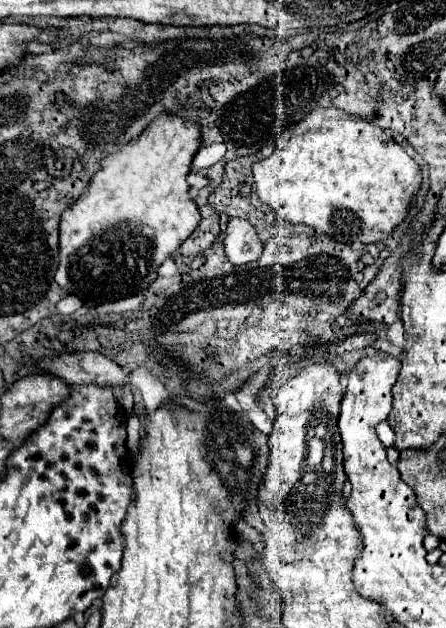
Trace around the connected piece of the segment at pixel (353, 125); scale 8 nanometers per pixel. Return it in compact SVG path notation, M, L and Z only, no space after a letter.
M316 108L302 122L280 134L276 152L252 166L258 198L272 206L288 224L304 224L320 234L328 234L344 244L362 242L374 244L386 240L396 226L400 226L420 190L422 174L418 164L404 156L406 150L384 134L382 128L348 116L338 108Z

